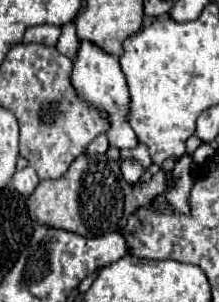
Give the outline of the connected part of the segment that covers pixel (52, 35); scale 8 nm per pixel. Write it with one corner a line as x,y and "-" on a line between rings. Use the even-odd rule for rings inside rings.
36,25
30,27
24,35
24,43
44,43
44,45
56,45
60,37
60,27
56,25

